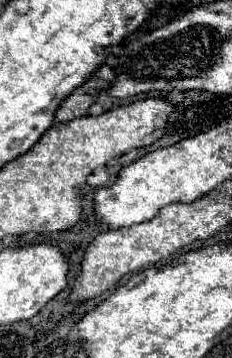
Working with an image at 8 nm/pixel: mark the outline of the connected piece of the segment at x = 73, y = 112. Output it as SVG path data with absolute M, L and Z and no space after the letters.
M72 93L55 113L56 122L67 122L82 115L88 115L90 105L94 103L92 95L86 93Z

